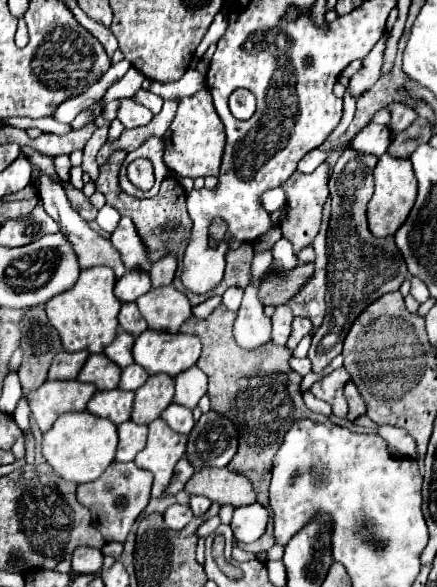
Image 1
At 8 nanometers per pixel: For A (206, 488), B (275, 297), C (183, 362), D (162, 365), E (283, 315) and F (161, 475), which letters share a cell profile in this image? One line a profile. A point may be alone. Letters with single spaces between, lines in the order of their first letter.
A
B
C D
E
F

